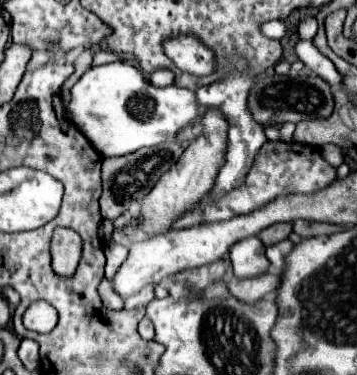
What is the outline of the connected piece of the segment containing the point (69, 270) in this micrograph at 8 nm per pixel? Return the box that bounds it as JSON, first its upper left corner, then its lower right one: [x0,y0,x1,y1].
[51,229,81,277]

